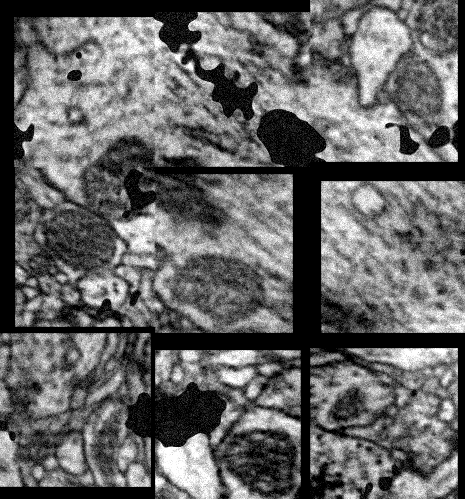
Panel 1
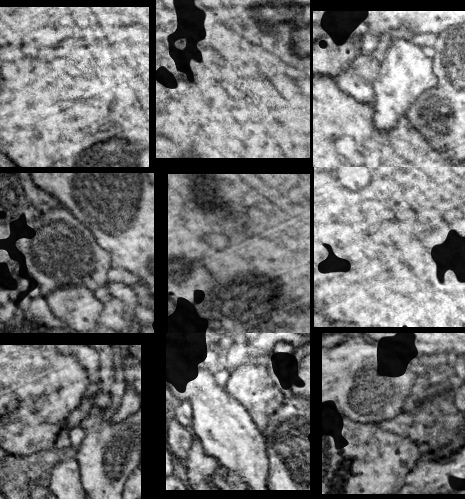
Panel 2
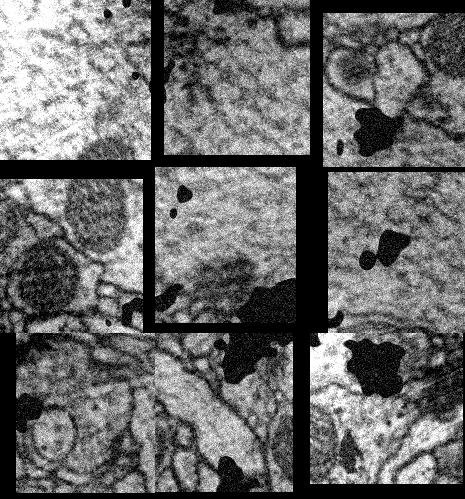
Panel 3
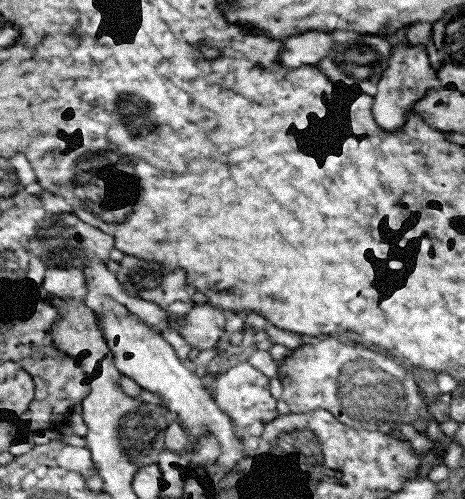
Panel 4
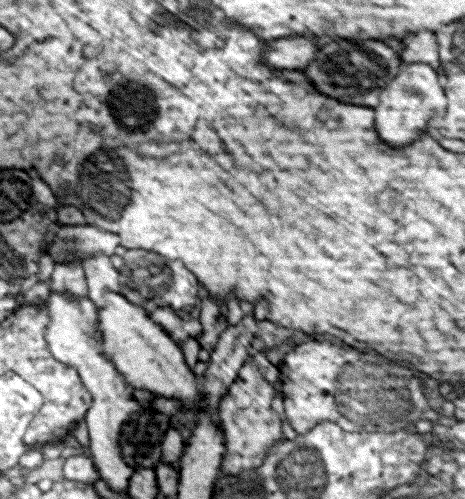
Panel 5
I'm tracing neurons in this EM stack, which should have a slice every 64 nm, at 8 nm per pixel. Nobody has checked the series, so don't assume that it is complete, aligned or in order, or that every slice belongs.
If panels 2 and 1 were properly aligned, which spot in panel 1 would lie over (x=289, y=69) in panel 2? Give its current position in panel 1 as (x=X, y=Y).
(x=283, y=98)

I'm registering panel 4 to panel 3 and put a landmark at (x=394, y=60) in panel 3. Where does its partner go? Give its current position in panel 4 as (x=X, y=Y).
(x=406, y=51)

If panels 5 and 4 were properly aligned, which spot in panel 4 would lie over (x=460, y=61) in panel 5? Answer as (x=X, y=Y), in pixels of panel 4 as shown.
(x=453, y=50)

